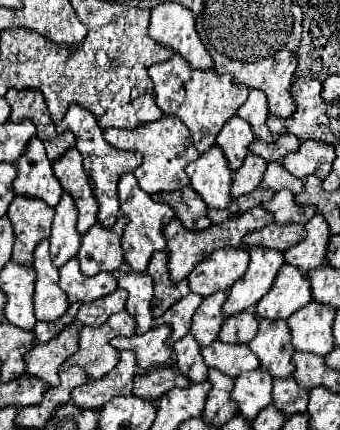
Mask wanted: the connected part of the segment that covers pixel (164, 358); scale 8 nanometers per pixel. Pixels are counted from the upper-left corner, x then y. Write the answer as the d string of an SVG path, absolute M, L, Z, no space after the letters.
M160 325L144 335L132 335L132 337L118 335L112 339L112 347L120 351L124 349L134 351L138 367L160 367L164 363L170 363L174 357L174 349L168 347L170 333L172 333L170 325Z

